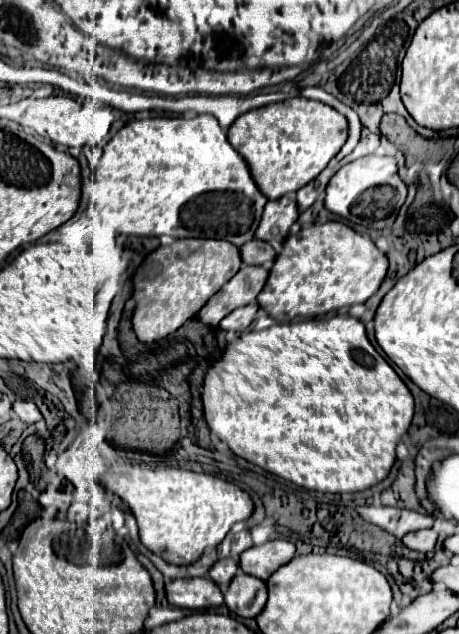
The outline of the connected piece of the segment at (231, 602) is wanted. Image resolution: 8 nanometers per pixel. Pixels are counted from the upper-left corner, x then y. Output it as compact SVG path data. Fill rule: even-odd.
M237 571L237 577L233 577L225 591L225 603L239 617L257 617L267 603L267 585L257 577Z

